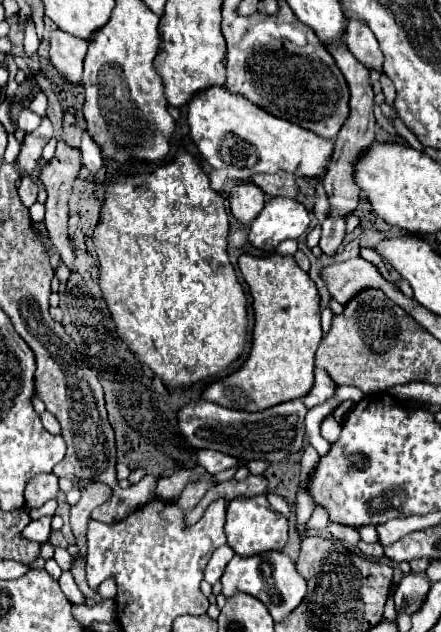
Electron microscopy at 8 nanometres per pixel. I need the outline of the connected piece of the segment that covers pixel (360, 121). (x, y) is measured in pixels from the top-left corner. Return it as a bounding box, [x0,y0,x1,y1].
[319,46,375,256]

